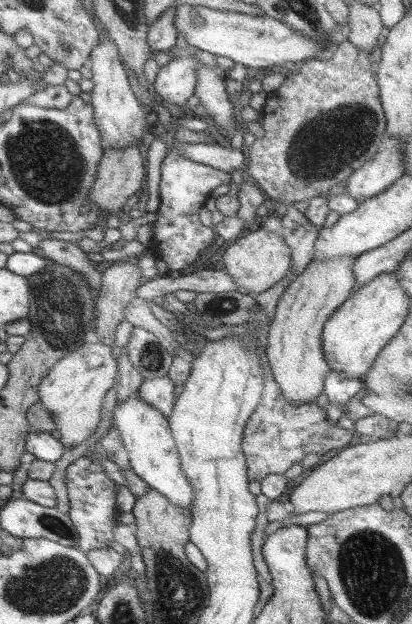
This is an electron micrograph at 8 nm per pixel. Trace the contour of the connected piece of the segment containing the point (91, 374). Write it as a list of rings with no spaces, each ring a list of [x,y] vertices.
[[[99,342],[83,345],[62,357],[39,382],[39,402],[53,417],[59,431],[59,441],[67,450],[77,452],[77,446],[95,433],[101,421],[103,397],[115,385],[118,374],[118,363],[112,348]]]

